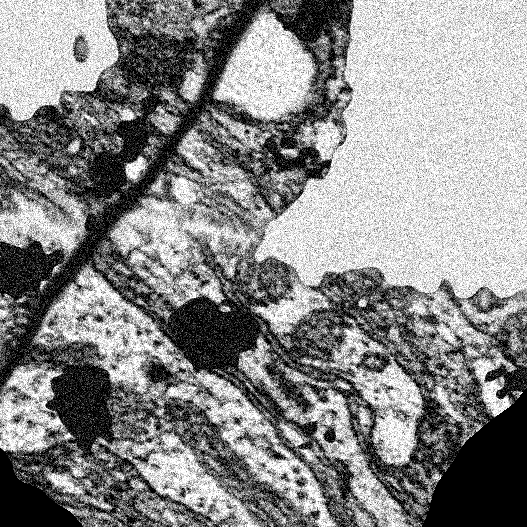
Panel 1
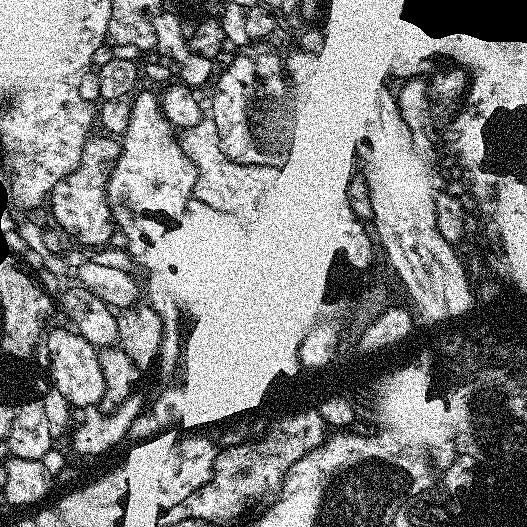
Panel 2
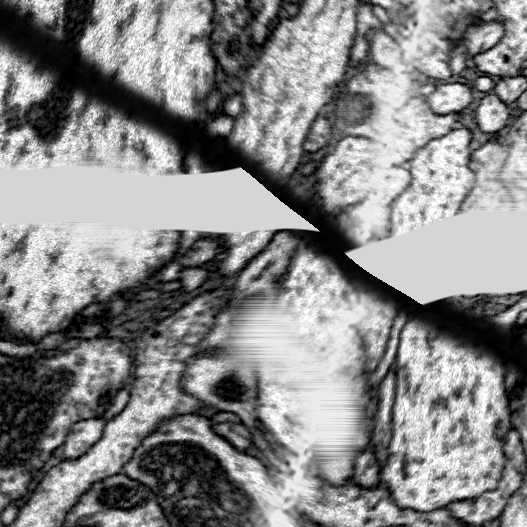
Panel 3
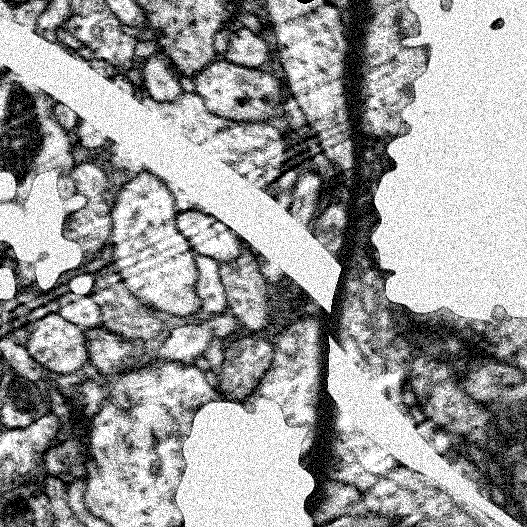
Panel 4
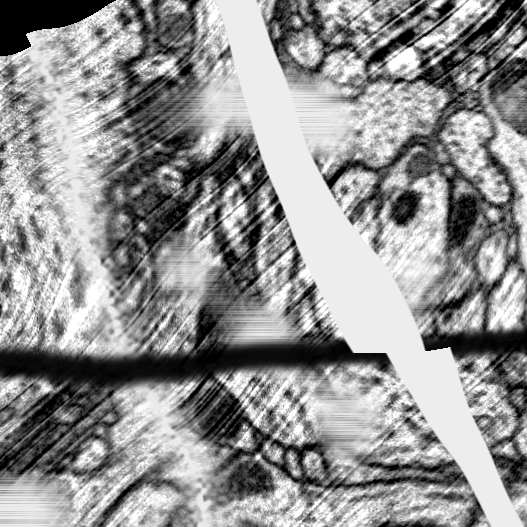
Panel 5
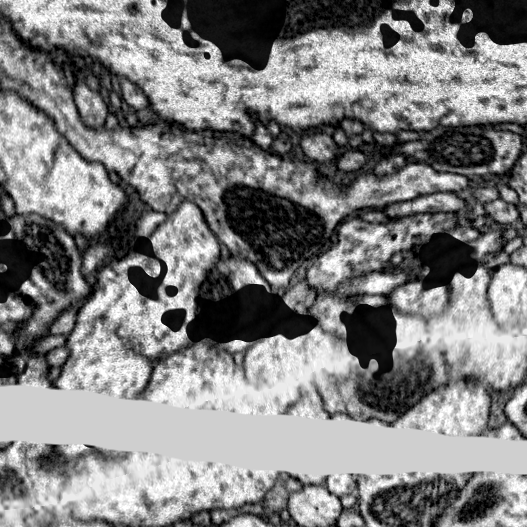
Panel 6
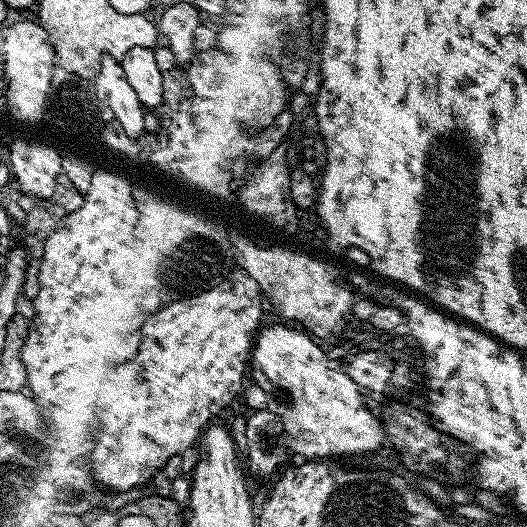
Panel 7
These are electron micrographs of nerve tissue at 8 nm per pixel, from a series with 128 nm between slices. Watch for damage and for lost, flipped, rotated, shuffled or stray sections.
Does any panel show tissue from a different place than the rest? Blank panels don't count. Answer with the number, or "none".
1

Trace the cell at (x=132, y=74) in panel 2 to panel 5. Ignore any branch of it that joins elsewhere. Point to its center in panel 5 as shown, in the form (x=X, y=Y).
(x=462, y=52)

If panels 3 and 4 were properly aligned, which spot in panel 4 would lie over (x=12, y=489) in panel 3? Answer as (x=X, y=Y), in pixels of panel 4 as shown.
(x=506, y=492)

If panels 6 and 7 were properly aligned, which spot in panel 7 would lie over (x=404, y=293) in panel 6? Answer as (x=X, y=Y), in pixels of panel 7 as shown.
(x=155, y=113)

